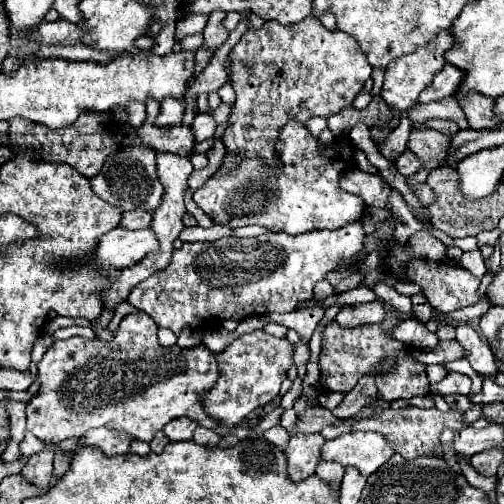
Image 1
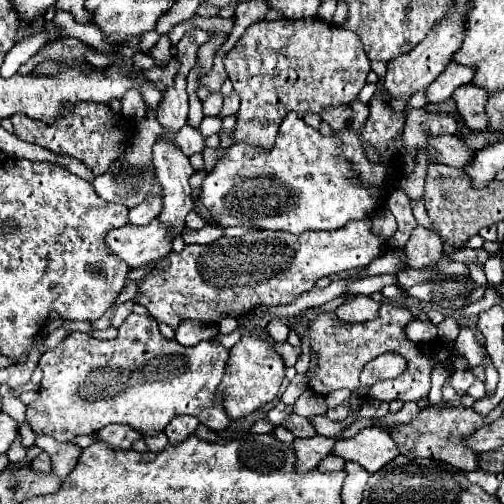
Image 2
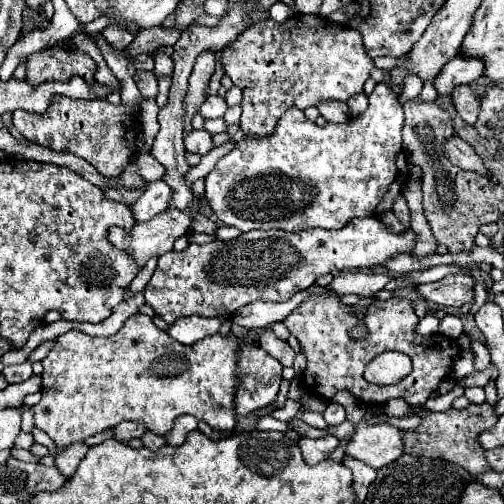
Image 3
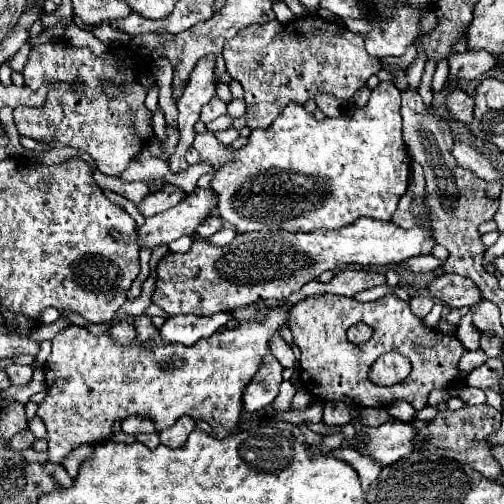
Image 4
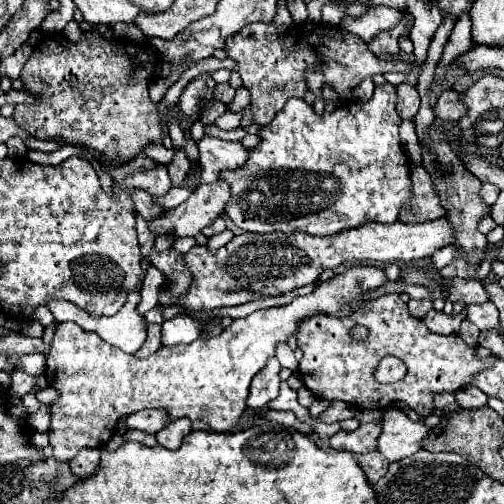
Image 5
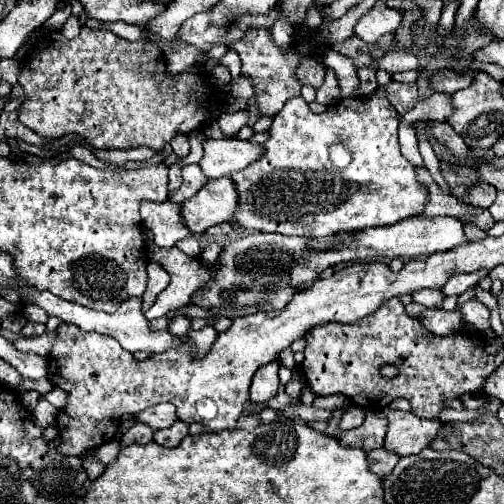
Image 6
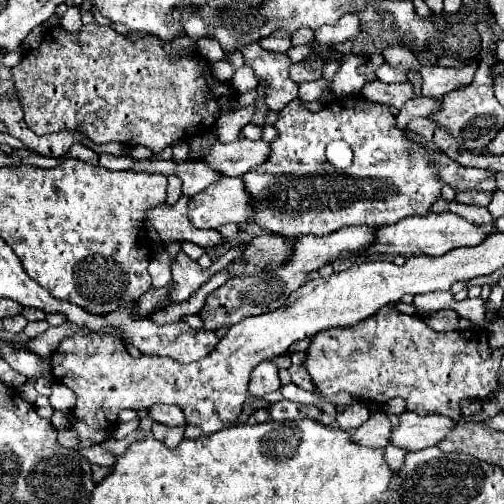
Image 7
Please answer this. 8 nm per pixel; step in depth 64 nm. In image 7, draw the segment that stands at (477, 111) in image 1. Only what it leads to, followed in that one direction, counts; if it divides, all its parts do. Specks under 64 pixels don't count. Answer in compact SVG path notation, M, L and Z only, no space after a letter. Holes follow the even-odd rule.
M424 96L422 98L414 98L408 104L404 104L404 108L398 112L396 124L398 124L398 128L404 130L408 126L408 120L434 116L436 112L442 110L440 106L442 106L442 100L440 98L424 98Z

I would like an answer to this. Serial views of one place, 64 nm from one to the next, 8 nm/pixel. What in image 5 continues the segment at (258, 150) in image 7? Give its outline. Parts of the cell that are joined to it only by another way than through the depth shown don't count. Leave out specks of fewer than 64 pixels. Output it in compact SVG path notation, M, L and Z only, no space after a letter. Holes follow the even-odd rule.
M204 136L198 142L198 150L198 164L202 166L200 184L212 184L224 168L240 168L248 158L248 150L240 142L224 142L212 136Z

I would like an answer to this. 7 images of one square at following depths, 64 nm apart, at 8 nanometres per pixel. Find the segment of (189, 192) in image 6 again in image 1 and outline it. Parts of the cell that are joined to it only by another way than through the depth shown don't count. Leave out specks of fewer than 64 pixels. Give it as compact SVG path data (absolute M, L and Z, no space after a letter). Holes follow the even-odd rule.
M130 210L130 212L122 212L120 218L120 228L128 228L128 230L140 230L140 228L148 228L148 224L152 222L152 214L144 212L144 210Z

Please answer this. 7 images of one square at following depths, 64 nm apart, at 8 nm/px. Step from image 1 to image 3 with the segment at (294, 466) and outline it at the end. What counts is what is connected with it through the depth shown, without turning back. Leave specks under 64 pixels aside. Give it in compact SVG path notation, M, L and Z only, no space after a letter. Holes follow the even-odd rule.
M322 436L322 438L316 438L316 440L300 438L296 444L300 444L304 462L306 462L308 466L314 466L314 464L326 460L328 454L340 444L340 440L334 438L334 436Z

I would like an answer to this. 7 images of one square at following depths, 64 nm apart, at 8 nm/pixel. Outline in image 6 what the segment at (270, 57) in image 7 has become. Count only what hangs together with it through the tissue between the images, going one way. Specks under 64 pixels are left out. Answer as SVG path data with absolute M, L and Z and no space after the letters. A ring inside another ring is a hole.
M249 28L242 40L232 42L230 48L240 56L242 74L252 80L256 102L258 102L258 110L260 110L262 116L274 116L276 112L282 110L282 106L286 104L286 100L290 100L294 96L300 96L302 84L296 78L296 70L298 70L298 66L302 62L300 48L306 46L306 44L308 42L302 42L302 40L294 38L288 48L280 48L272 40L270 30L266 30L266 28Z

